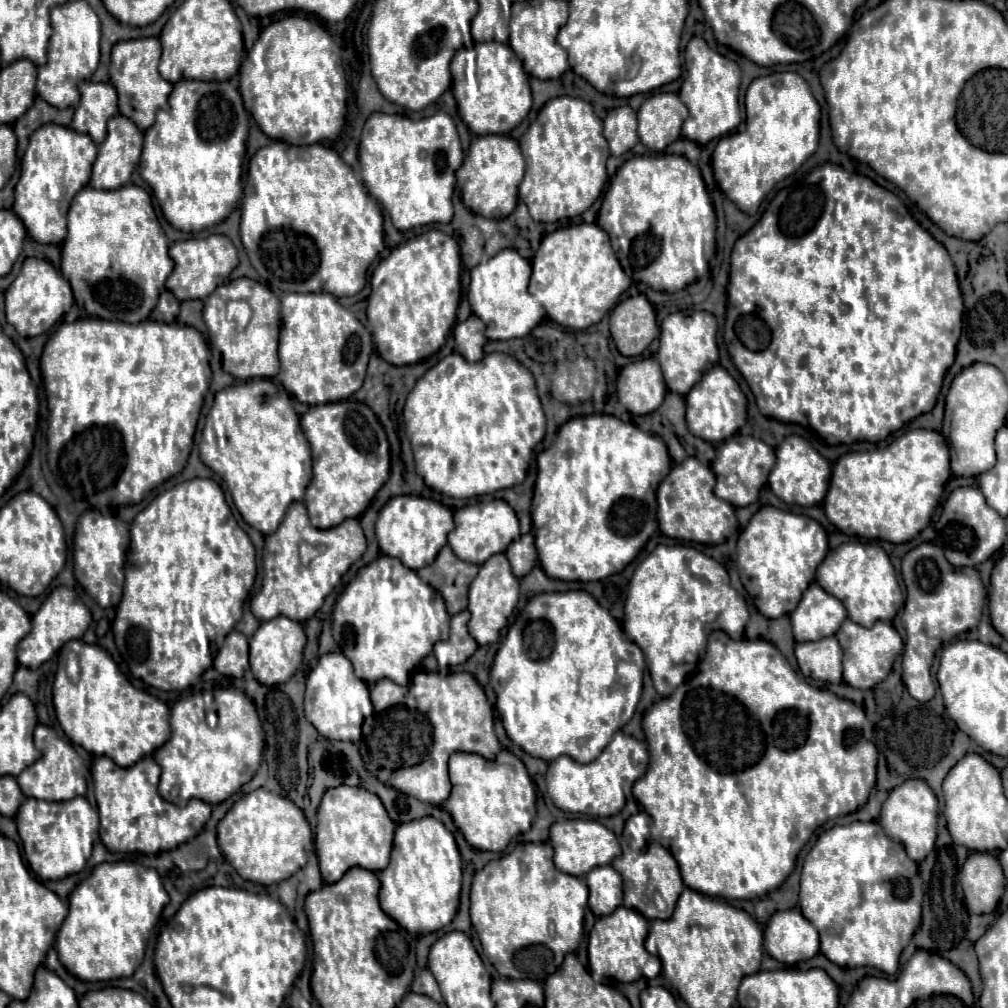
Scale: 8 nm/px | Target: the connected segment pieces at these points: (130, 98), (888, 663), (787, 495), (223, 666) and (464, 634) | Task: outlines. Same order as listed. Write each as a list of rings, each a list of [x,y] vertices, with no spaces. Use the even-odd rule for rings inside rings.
[[[156,37],[120,41],[112,49],[110,83],[118,91],[120,113],[124,117],[132,119],[140,127],[140,131],[148,129],[154,123],[156,111],[160,107],[164,107],[164,103],[168,101],[168,95],[172,91],[172,83],[162,79],[158,73],[158,61],[160,61],[160,41]]]
[[[846,619],[836,633],[836,639],[840,641],[844,649],[844,683],[856,687],[856,689],[872,689],[876,683],[884,681],[886,675],[892,669],[892,663],[896,655],[902,653],[902,637],[888,621],[878,621],[874,627],[862,627],[850,619]]]
[[[788,435],[780,447],[776,447],[776,465],[770,471],[768,483],[772,493],[790,505],[812,507],[822,503],[830,483],[830,463],[800,435]]]
[[[230,631],[224,645],[217,652],[213,666],[218,673],[228,677],[242,677],[248,667],[248,639],[240,631]]]
[[[466,609],[452,615],[448,641],[438,641],[434,645],[434,655],[438,659],[440,669],[464,663],[478,649],[478,643],[470,637],[468,627],[466,627],[468,619],[470,619],[470,611]]]

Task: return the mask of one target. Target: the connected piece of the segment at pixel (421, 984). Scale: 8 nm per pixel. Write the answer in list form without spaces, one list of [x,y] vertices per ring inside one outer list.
[[[422,969],[422,971],[416,973],[416,977],[412,981],[412,991],[428,995],[430,999],[436,999],[436,1003],[440,1003],[440,1005],[444,1003],[442,995],[440,995],[440,989],[438,989],[438,983],[436,983],[436,979],[432,977],[432,973],[428,969]]]

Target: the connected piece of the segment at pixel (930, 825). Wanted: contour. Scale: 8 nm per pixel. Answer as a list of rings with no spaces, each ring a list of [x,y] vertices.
[[[908,779],[890,791],[888,799],[882,805],[882,815],[878,821],[884,827],[886,835],[896,843],[902,843],[908,857],[920,863],[934,849],[936,817],[938,817],[938,801],[934,791],[928,787],[924,779]]]

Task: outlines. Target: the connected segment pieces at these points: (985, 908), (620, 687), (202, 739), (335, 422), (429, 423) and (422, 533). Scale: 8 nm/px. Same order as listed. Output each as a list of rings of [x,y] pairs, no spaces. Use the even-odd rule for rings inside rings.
[[[974,851],[962,867],[960,883],[972,913],[992,913],[1004,893],[1006,879],[1000,861],[992,853]]]
[[[566,591],[566,593],[540,593],[534,595],[526,607],[520,611],[520,615],[516,617],[516,621],[510,625],[506,639],[502,641],[496,657],[494,657],[494,665],[492,665],[492,673],[490,673],[490,685],[496,693],[495,708],[499,716],[502,717],[504,729],[508,733],[508,737],[520,745],[526,753],[540,757],[544,761],[552,761],[560,755],[568,755],[572,759],[576,759],[578,763],[590,763],[592,759],[596,759],[596,755],[608,745],[608,741],[612,739],[612,735],[630,721],[632,717],[632,707],[636,707],[638,699],[640,699],[640,691],[642,691],[642,673],[644,673],[644,653],[640,651],[640,647],[636,647],[632,641],[626,639],[620,623],[608,613],[608,609],[604,609],[590,593],[586,591]]]
[[[232,686],[192,693],[186,699],[172,703],[169,723],[171,735],[168,743],[154,751],[154,761],[162,769],[158,791],[166,801],[180,807],[190,799],[202,799],[216,805],[234,795],[258,771],[265,748],[264,731],[252,699],[244,691]]]
[[[340,401],[340,403],[310,407],[302,415],[300,425],[304,435],[308,437],[312,449],[312,461],[314,461],[314,477],[304,495],[304,503],[312,525],[318,529],[330,529],[340,525],[348,517],[360,517],[390,473],[390,447],[378,417],[372,413],[372,409],[366,403]]]
[[[450,353],[420,377],[404,405],[404,429],[412,443],[416,473],[434,491],[450,497],[474,497],[494,493],[524,481],[532,451],[544,439],[546,417],[534,375],[504,353],[490,353],[480,363],[468,363],[460,353]]]
[[[416,495],[392,497],[380,511],[376,521],[376,539],[384,555],[400,559],[408,569],[418,571],[432,563],[438,551],[446,545],[446,537],[452,531],[452,511],[434,499],[424,499]]]

